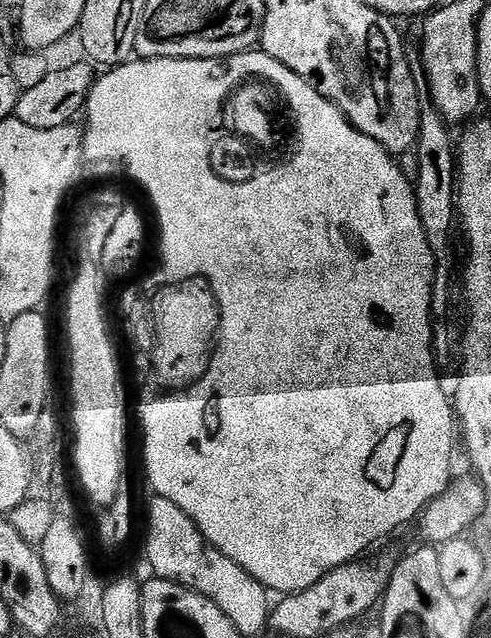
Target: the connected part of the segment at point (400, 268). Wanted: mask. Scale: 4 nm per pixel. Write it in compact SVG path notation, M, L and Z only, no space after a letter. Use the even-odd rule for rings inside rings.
M251 51L216 59L131 59L103 73L106 74L95 80L86 97L82 152L100 159L125 159L140 175L149 179L150 192L156 196L160 212L164 214L168 275L191 278L195 273L216 279L226 324L220 356L214 362L214 370L206 376L204 387L150 410L150 429L140 440L142 453L146 456L146 477L157 496L168 499L168 503L176 503L176 507L196 523L206 542L228 555L232 563L240 563L240 567L244 567L244 571L248 571L248 575L252 575L252 579L259 581L267 591L278 592L278 595L299 593L324 579L324 575L336 567L359 560L365 549L392 536L401 525L410 520L411 524L452 480L456 414L451 398L447 390L446 393L442 390L442 381L434 370L436 358L430 296L434 290L436 262L420 223L414 185L402 174L397 160L376 143L376 139L368 139L368 135L357 129L331 101L324 99L307 78L296 75L296 71L284 67L284 63L272 59L272 55L267 53ZM252 73L262 73L262 77L278 81L296 119L296 140L293 152L278 168L278 174L262 177L262 181L254 181L254 185L234 189L222 185L222 181L214 181L210 165L206 165L206 125L210 125L221 95L226 94L237 80Z

